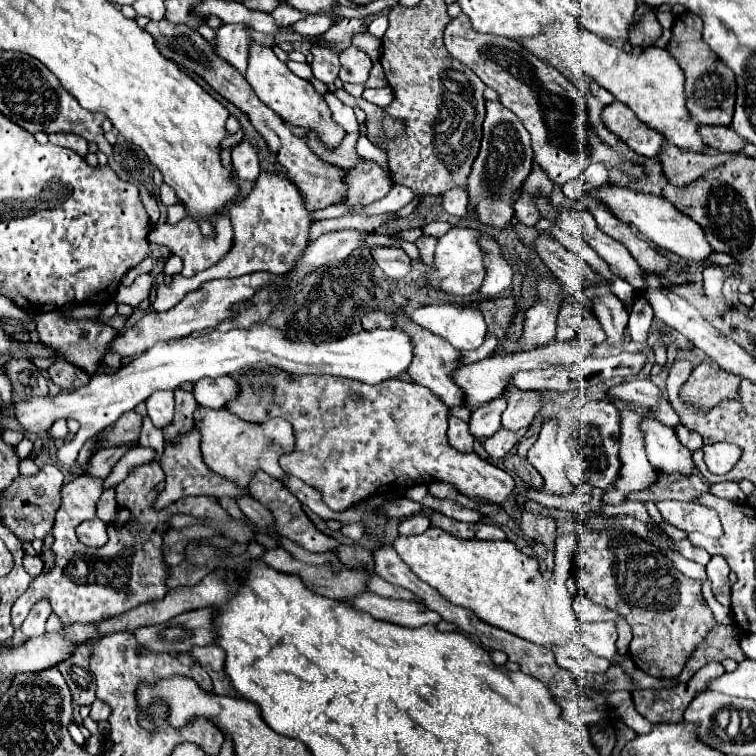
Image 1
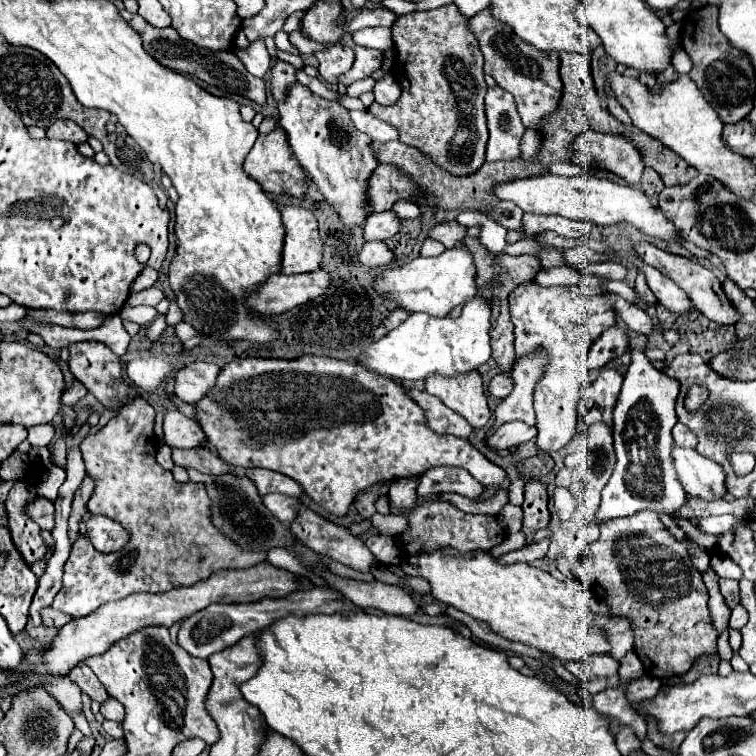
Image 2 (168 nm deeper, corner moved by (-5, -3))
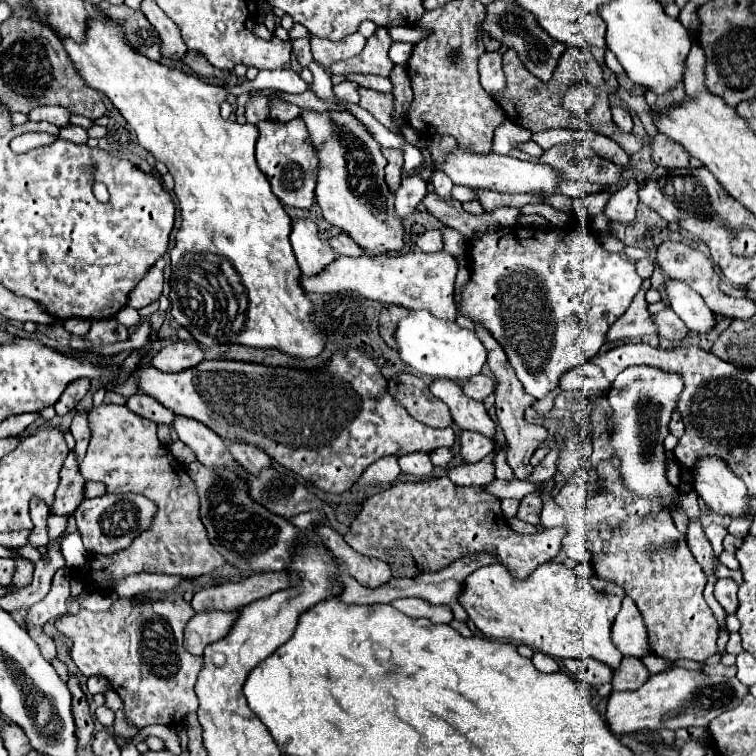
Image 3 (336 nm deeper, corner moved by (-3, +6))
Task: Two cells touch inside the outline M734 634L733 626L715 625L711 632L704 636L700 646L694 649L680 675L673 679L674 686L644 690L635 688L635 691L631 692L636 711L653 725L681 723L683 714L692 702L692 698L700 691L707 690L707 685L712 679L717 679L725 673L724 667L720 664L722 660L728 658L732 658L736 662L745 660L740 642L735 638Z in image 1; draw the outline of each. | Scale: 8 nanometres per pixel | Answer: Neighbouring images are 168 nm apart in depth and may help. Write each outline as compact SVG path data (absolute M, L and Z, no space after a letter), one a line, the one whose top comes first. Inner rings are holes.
M717 624L704 636L700 646L694 649L684 669L673 679L675 684L688 683L699 669L711 662L721 662L732 658L736 662L745 660L740 642L734 636L733 626Z
M711 662L699 669L688 683L644 690L635 688L631 692L635 709L653 725L681 723L692 698L707 690L708 683L725 673L724 670L720 662Z

